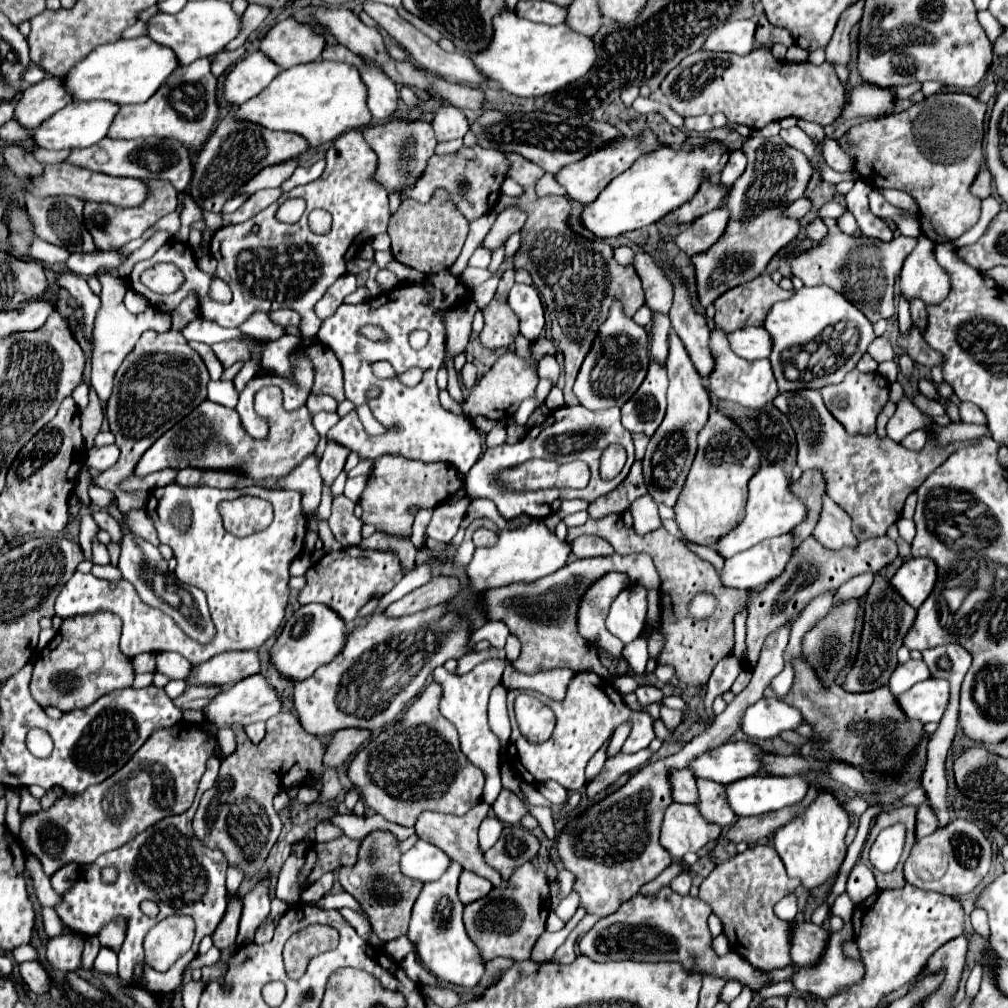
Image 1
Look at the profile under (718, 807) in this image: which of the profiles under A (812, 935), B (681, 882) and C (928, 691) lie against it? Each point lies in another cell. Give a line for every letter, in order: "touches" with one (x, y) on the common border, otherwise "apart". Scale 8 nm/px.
A: apart
B: apart
C: apart

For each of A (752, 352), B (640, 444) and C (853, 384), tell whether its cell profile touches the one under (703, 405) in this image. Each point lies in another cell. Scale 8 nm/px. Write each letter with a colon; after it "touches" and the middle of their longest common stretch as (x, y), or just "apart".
A: apart
B: touches (645, 449)
C: apart

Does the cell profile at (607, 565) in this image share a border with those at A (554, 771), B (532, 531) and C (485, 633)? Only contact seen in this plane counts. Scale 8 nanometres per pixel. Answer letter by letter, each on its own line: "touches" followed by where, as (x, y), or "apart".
A: touches (594, 673)
B: touches (531, 581)
C: touches (503, 622)

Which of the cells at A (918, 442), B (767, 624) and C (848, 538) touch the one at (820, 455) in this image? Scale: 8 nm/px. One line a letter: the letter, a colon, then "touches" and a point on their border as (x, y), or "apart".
A: touches (914, 450)
B: touches (873, 536)
C: touches (847, 514)

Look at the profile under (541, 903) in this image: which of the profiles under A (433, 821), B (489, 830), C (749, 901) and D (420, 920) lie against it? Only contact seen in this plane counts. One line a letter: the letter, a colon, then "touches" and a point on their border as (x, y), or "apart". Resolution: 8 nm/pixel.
A: touches (505, 889)
B: apart
C: apart
D: touches (470, 938)

